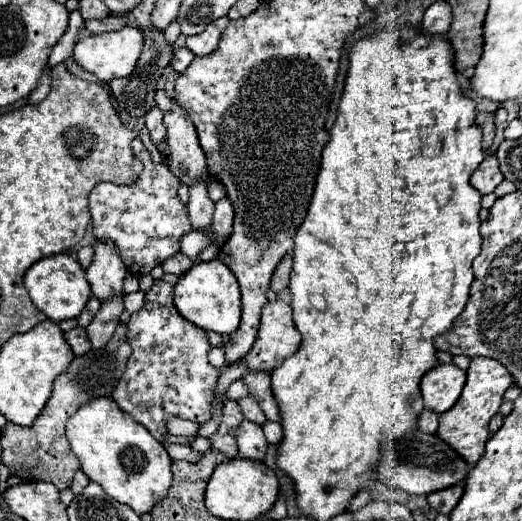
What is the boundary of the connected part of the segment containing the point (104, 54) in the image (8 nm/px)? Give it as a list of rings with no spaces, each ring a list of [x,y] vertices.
[[[124,26],[122,30],[106,32],[106,34],[100,34],[100,36],[88,36],[88,38],[82,38],[80,42],[76,42],[74,60],[84,70],[96,74],[102,82],[110,82],[114,78],[128,76],[134,70],[136,60],[138,60],[140,52],[142,52],[142,42],[144,42],[144,34],[142,34],[140,28]]]

